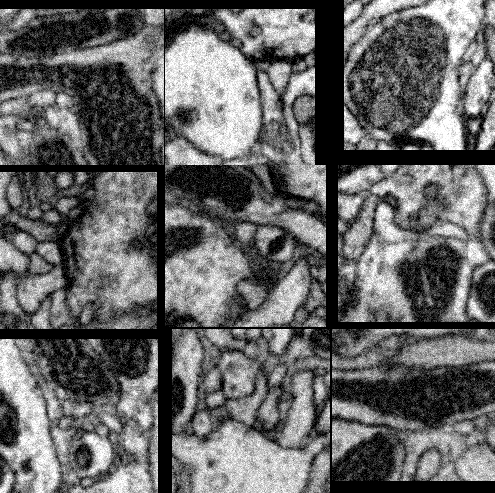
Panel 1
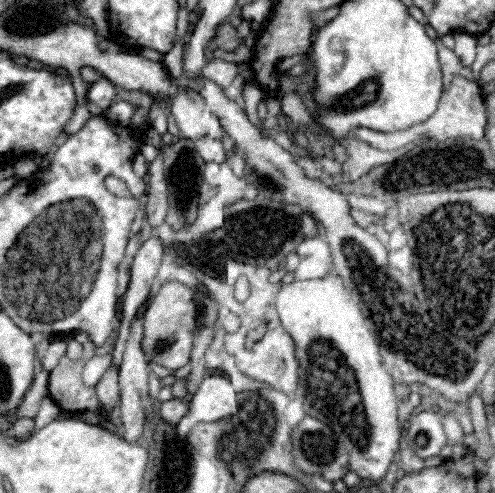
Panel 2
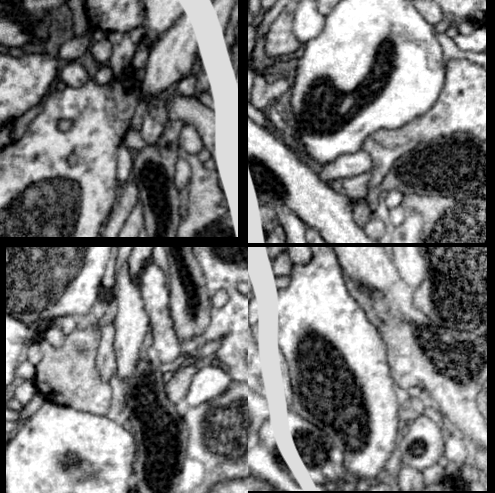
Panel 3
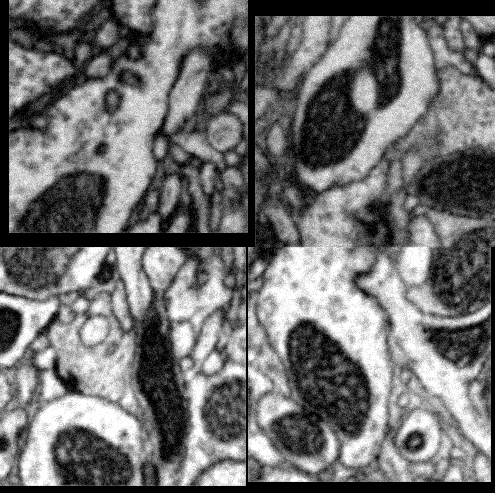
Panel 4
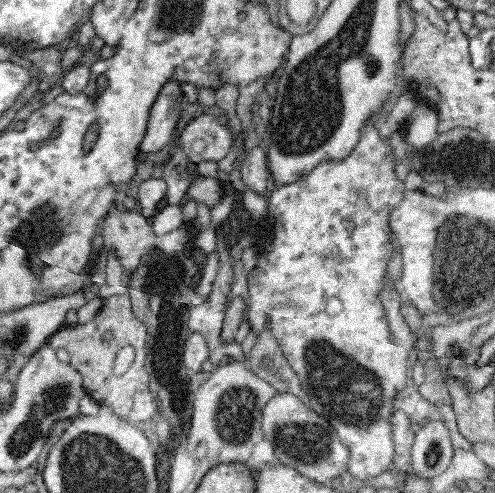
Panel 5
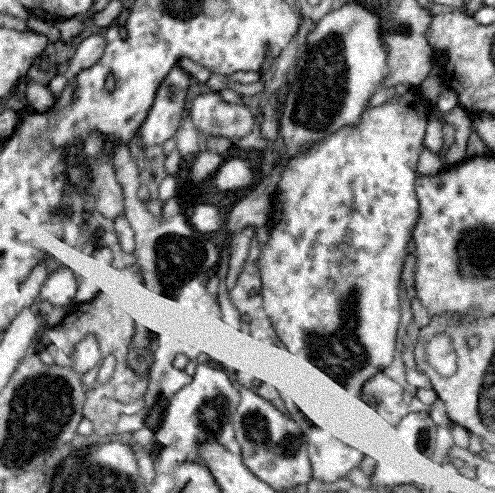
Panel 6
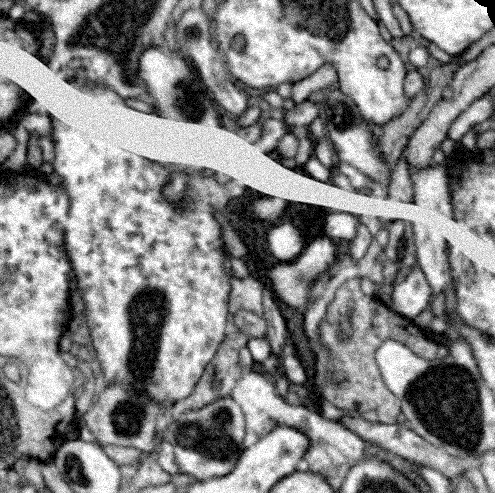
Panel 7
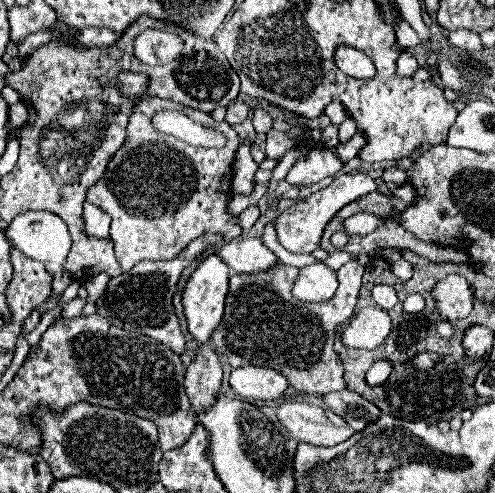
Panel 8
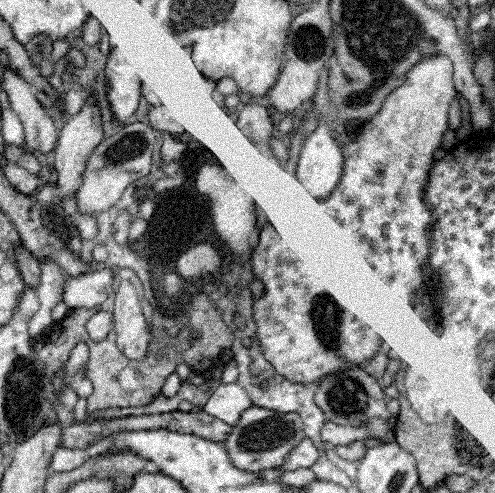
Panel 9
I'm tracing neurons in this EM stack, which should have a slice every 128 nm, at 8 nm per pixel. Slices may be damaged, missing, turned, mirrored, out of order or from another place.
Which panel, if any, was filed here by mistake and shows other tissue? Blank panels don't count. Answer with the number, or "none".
8

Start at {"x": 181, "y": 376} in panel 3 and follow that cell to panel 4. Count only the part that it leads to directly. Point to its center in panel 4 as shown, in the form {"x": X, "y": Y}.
{"x": 210, "y": 335}

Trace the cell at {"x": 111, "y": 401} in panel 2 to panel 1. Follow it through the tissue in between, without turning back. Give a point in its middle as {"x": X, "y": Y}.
{"x": 268, "y": 415}

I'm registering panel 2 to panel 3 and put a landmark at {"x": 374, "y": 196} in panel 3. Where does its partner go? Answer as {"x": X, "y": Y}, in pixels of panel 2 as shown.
{"x": 377, "y": 190}

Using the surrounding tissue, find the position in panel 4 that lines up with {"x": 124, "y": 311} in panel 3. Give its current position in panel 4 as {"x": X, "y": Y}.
{"x": 134, "y": 299}

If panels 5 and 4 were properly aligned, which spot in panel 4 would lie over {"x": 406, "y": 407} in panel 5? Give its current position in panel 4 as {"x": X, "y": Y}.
{"x": 392, "y": 394}

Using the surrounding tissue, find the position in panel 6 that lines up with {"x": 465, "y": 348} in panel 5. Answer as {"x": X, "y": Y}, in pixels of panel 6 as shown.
{"x": 474, "y": 335}

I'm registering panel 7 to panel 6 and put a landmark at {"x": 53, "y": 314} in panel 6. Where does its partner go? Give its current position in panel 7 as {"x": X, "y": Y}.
{"x": 425, "y": 328}

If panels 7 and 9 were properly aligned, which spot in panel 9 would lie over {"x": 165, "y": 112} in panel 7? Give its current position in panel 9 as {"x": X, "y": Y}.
{"x": 345, "y": 120}

